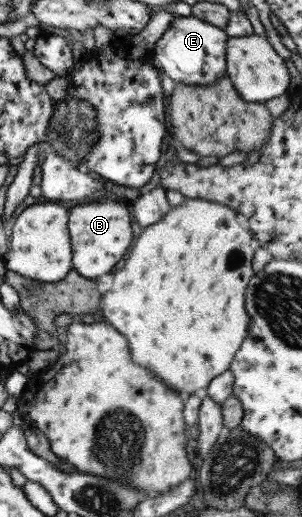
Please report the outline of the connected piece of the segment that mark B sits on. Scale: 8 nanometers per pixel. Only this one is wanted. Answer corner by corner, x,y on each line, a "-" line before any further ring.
95,199
91,205
77,205
72,207
68,212
67,229
69,232
71,251
73,251
71,257
71,265
73,269
84,277
85,279
95,280
99,275
105,275
109,273
111,268
129,249
131,245
131,239
133,239
133,233
131,232
131,217
124,205
118,205
115,202
106,202
103,200

